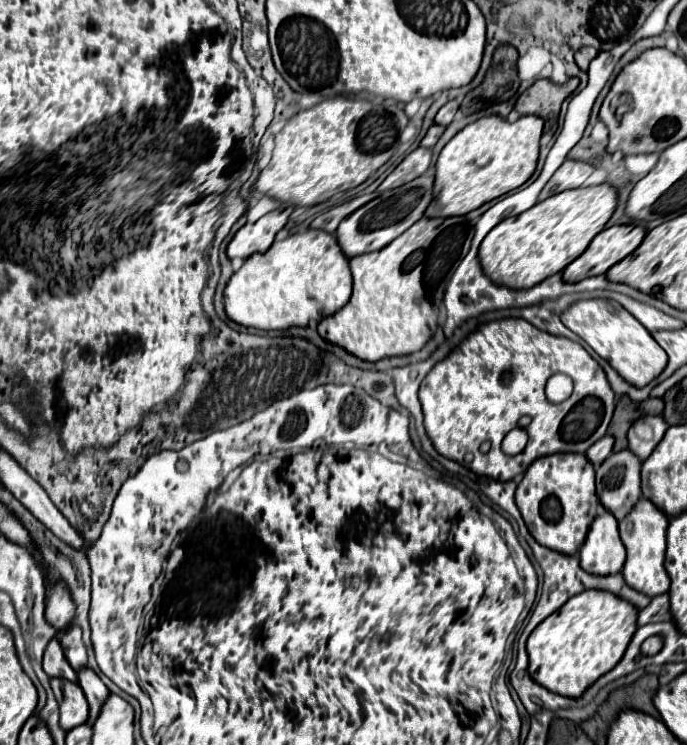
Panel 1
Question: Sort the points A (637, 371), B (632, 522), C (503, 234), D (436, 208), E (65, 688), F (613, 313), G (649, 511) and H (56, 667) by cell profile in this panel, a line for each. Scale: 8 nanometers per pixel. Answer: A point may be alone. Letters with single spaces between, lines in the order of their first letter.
A F
B G
C
D
E
H

